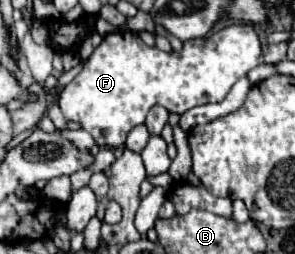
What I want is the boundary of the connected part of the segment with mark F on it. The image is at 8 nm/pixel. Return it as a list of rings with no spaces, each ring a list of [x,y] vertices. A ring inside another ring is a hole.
[[[231,24],[209,38],[185,40],[179,52],[163,52],[143,44],[135,32],[117,30],[103,38],[83,70],[65,86],[59,106],[65,118],[89,130],[101,148],[119,148],[155,104],[183,114],[193,106],[221,102],[231,86],[259,64],[259,56],[261,40],[249,24]]]

